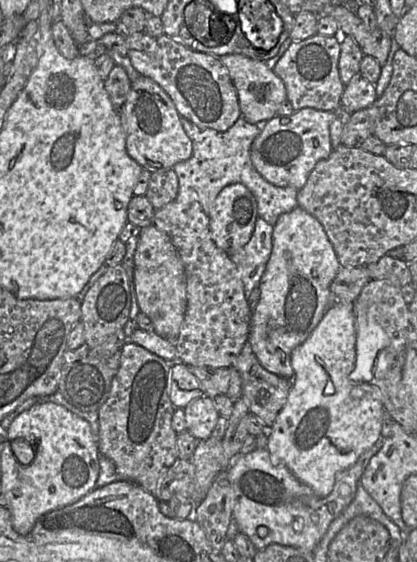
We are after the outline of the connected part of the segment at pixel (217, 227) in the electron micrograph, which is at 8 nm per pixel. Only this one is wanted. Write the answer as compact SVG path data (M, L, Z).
M241 183L225 186L209 214L215 244L226 253L242 248L250 240L257 218L257 202L251 191Z

